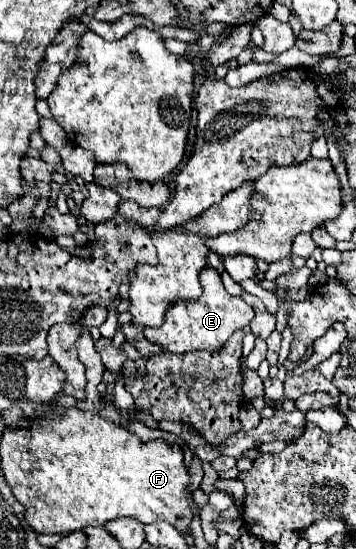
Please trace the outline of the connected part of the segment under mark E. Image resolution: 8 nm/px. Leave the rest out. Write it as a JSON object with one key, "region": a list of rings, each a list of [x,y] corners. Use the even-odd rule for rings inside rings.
{"region":[[[204,267],[200,273],[202,295],[196,301],[176,301],[168,313],[162,327],[146,327],[144,337],[160,345],[170,353],[186,353],[186,351],[220,351],[220,347],[228,341],[228,337],[246,327],[254,319],[254,311],[240,297],[230,295],[220,279],[220,273],[212,267]]]}

